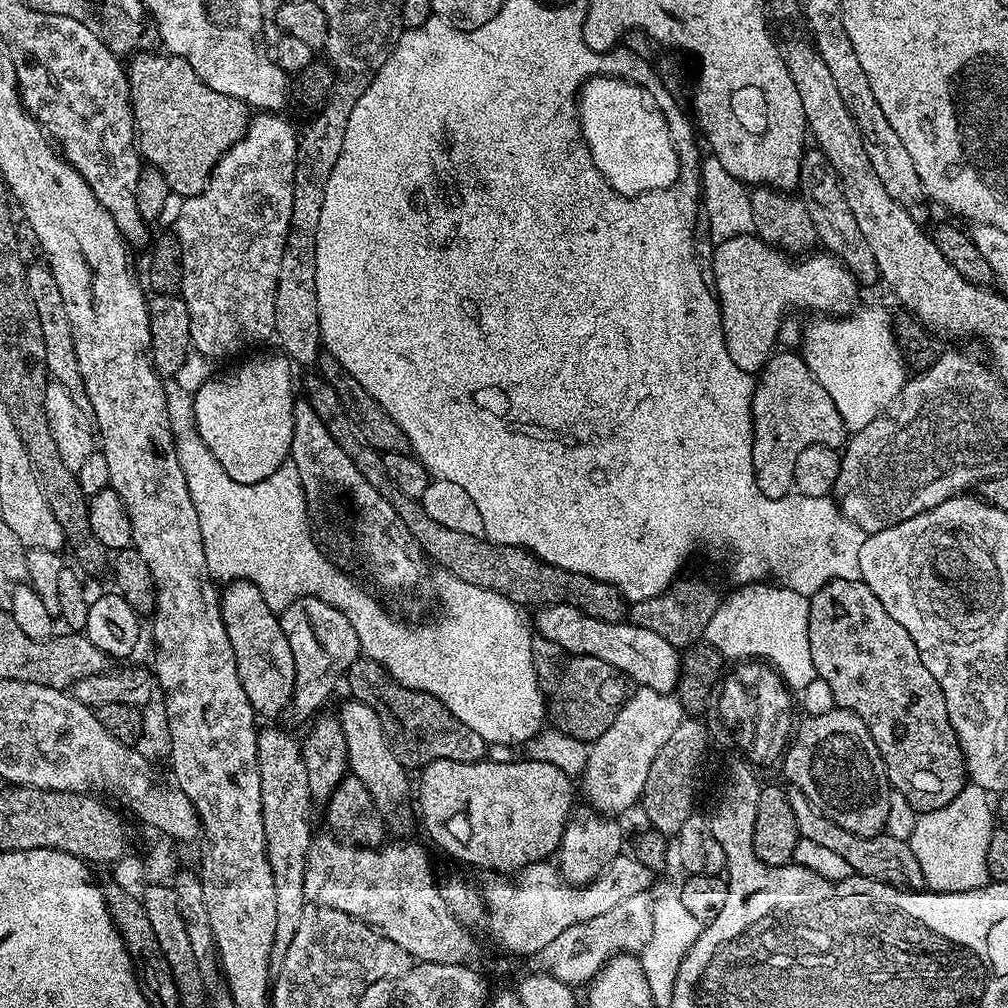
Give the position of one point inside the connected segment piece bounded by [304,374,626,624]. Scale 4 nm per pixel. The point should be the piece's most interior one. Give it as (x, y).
(522, 579)

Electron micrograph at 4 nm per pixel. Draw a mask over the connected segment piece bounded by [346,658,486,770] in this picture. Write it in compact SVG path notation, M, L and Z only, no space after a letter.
M367 658L354 661L348 667L347 684L349 690L352 691L349 692L351 699L361 700L363 704L370 706L370 710L374 710L374 714L378 714L378 722L382 722L382 730L386 734L388 745L392 747L392 753L398 758L398 762L403 764L405 768L422 770L430 762L438 762L439 760L478 762L485 759L486 745L482 734L470 730L470 726L466 726L466 722L458 722L458 718L454 718L454 714L450 714L450 710L446 710L446 706L442 706L442 702L438 702L438 698L397 684L378 662Z

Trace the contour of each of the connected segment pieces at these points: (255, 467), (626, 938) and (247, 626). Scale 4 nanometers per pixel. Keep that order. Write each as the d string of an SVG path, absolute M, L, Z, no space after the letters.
M283 351L268 352L265 356L252 356L244 360L229 376L217 375L211 378L191 397L192 416L196 419L194 431L206 442L212 450L214 458L234 478L234 482L253 484L262 482L262 478L270 478L278 466L289 459L292 451L292 435L294 434L294 414L292 405L292 371L290 363Z
M648 892L634 894L634 898L626 898L626 902L614 906L610 914L602 914L599 918L590 918L590 922L578 922L578 926L570 926L570 930L562 930L554 942L539 952L539 967L563 984L587 985L611 956L639 954L643 950L653 933L653 901Z
M233 580L223 589L220 598L220 613L226 626L226 638L230 638L230 650L234 650L234 658L238 666L238 678L242 682L242 690L246 690L246 698L250 702L257 717L280 716L289 711L294 694L294 654L290 654L290 642L280 625L277 613L270 610L262 590L248 580Z

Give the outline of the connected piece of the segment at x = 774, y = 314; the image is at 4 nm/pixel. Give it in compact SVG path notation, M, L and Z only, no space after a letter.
M755 234L731 236L729 240L721 240L715 245L710 261L710 280L720 306L720 329L724 331L724 345L738 370L756 374L764 367L777 347L780 322L789 315L788 308L817 308L820 311L817 313L839 318L857 307L858 281L852 271L831 254L816 255L789 258L779 248L772 247Z

